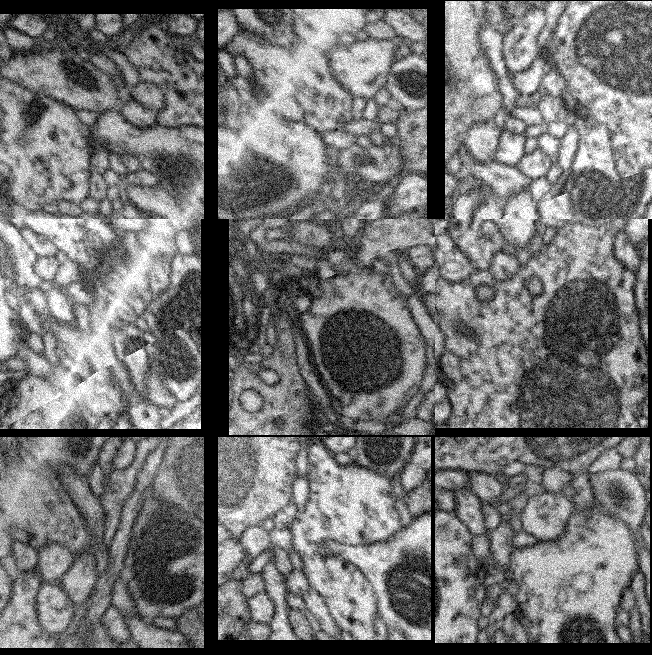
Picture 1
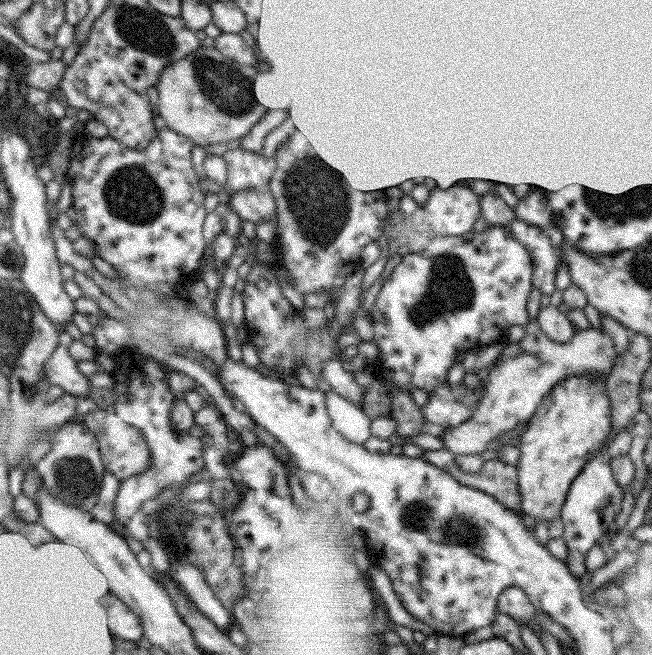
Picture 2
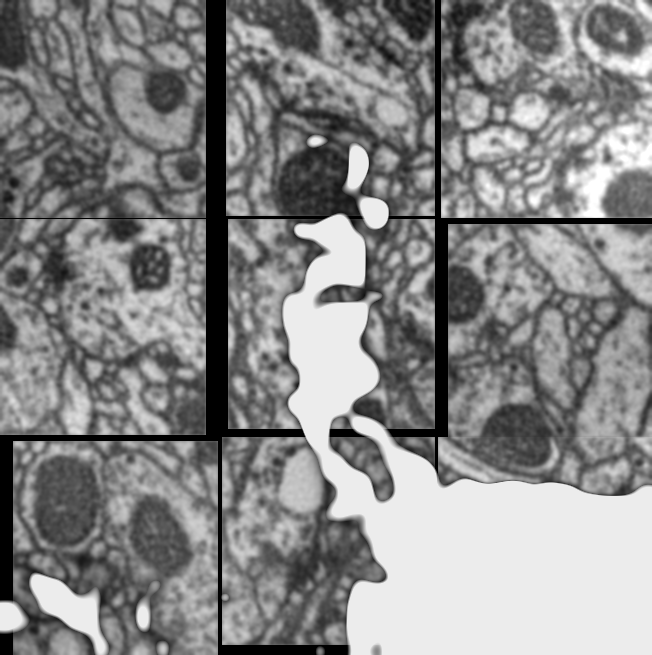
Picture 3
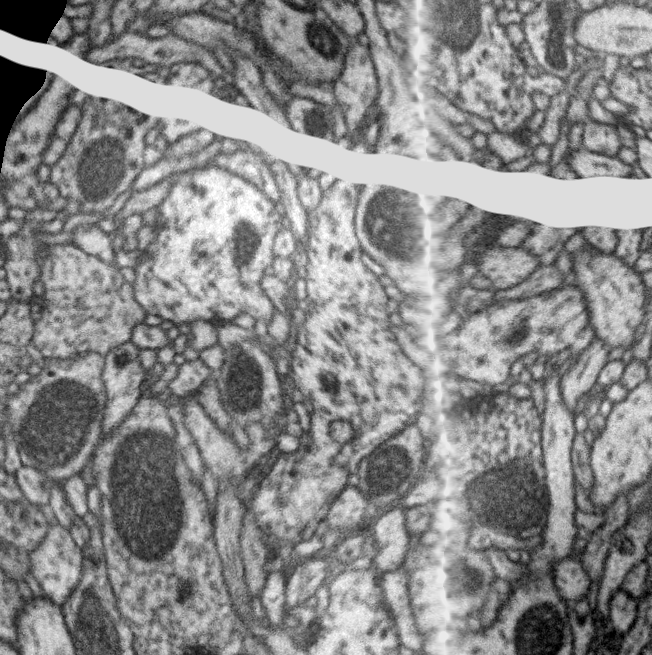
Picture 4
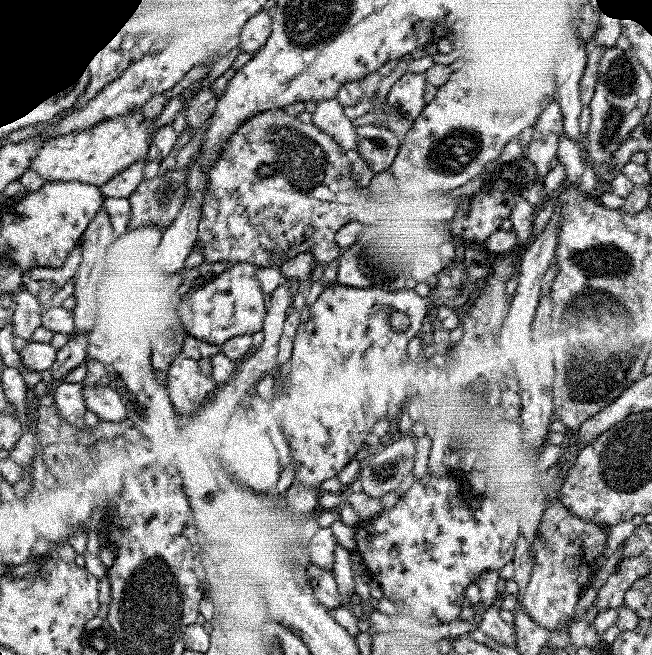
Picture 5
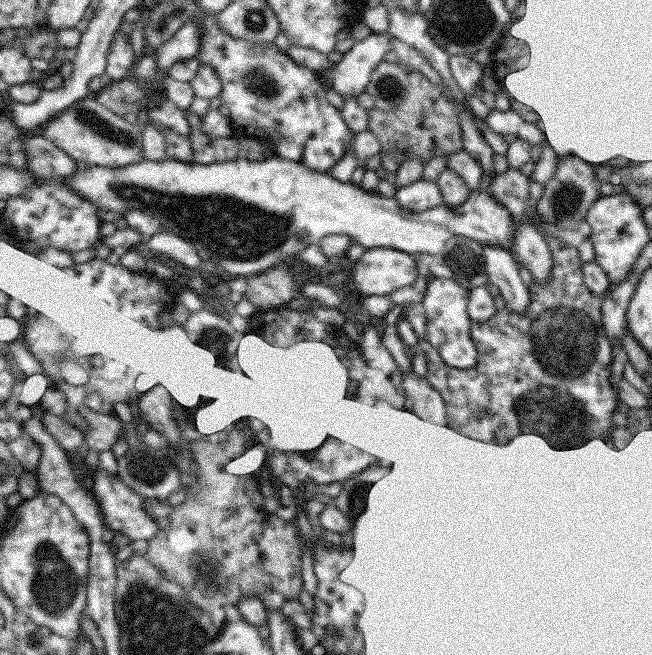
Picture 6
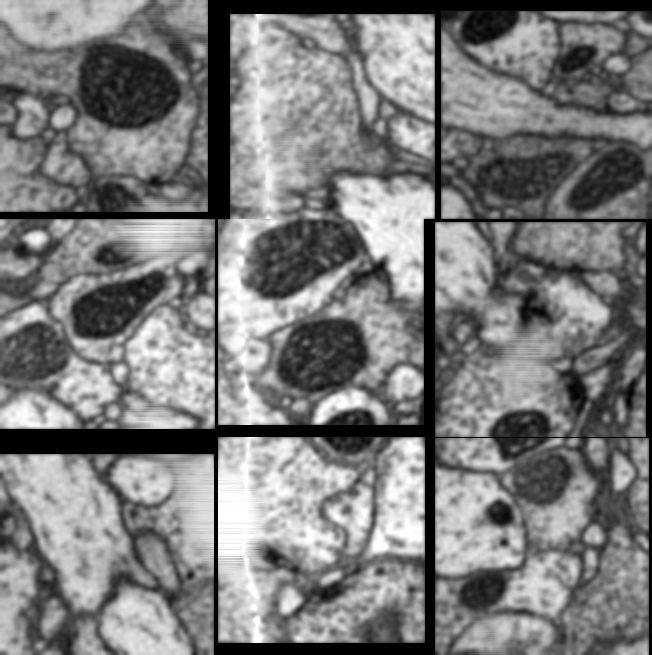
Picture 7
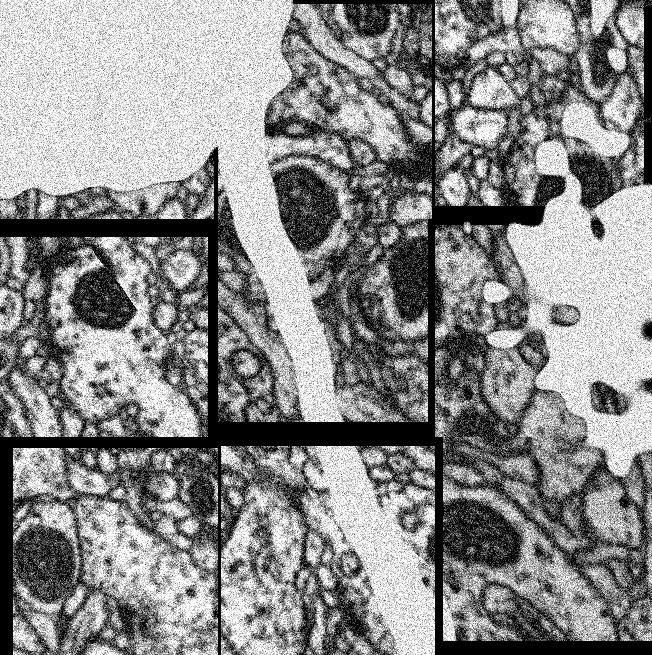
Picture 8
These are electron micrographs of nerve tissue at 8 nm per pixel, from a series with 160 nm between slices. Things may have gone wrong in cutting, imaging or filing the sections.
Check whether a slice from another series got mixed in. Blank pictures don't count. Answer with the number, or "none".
7

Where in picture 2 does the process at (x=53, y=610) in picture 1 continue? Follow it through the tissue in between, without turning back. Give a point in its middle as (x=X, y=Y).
(x=122, y=622)

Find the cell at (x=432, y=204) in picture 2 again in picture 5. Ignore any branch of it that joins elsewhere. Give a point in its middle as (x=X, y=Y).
(x=190, y=387)

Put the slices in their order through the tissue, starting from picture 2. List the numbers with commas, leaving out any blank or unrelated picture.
2, 8, 3, 4, 5, 6, 1

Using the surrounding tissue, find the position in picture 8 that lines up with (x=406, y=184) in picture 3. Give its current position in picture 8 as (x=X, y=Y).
(x=373, y=184)

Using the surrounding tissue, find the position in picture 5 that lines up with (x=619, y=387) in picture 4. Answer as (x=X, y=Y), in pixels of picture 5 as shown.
(x=122, y=193)

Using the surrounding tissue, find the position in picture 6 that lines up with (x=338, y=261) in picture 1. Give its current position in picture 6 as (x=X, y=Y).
(x=320, y=303)

